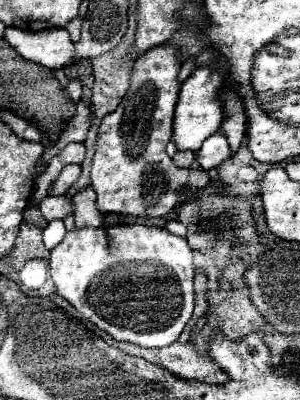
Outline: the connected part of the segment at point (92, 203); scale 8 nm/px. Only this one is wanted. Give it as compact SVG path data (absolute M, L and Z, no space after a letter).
M87 187L79 191L73 199L73 215L75 215L75 225L93 225L101 227L103 225L103 215L97 211L97 201L95 201L95 191L93 187Z

